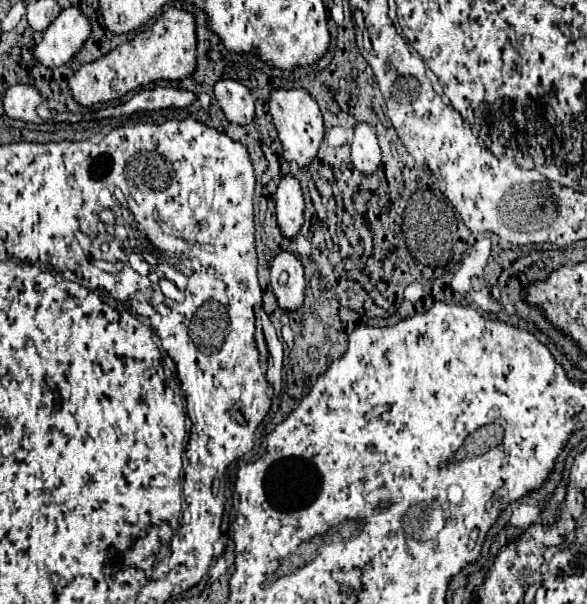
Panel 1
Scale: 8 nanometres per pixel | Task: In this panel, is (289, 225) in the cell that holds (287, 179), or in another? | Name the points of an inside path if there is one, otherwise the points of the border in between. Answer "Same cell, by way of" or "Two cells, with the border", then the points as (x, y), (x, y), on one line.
Same cell, by way of (291, 206), (286, 221)

